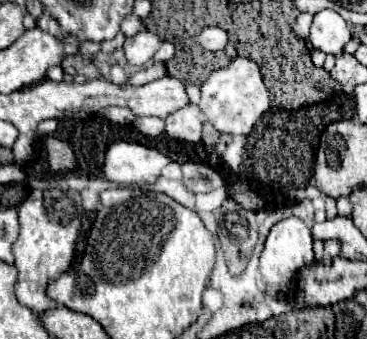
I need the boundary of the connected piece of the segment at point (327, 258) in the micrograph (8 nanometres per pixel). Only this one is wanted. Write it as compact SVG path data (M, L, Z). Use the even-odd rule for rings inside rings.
M335 239L325 241L324 256L320 262L324 263L325 265L331 265L331 261L333 261L337 255L341 255L341 245L339 245L339 241L335 241Z

